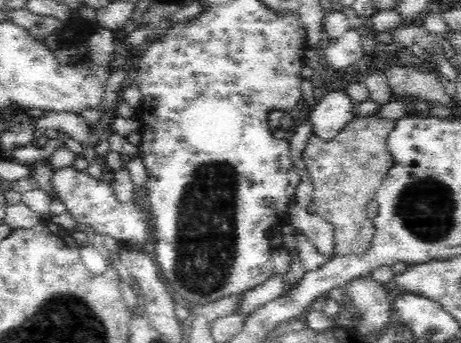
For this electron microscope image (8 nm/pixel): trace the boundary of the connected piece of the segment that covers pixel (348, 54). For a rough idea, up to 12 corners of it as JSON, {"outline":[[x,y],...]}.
{"outline":[[349,28],[324,49],[322,61],[349,68],[365,57],[359,30]]}

